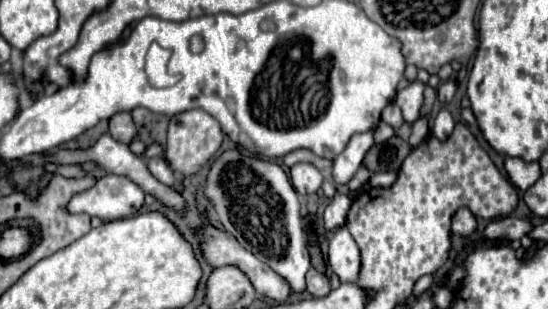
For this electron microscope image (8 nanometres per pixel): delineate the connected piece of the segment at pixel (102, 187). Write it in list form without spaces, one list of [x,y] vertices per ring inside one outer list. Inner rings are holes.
[[[112,175],[98,179],[96,185],[84,193],[78,193],[68,203],[70,213],[88,213],[104,221],[132,217],[144,203],[144,191],[128,177]]]

